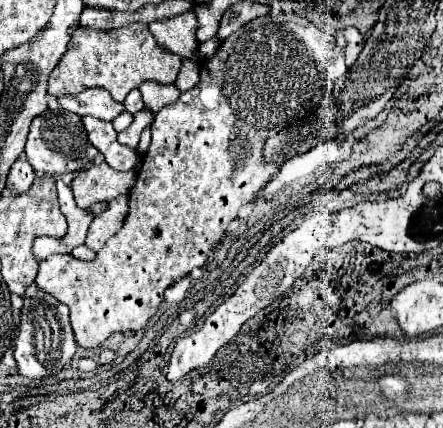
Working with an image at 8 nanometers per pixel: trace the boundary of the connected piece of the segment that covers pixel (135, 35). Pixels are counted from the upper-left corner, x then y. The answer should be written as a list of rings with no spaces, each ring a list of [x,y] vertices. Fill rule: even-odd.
[[[136,22],[116,30],[88,30],[78,28],[68,42],[68,50],[54,66],[48,78],[48,94],[76,94],[90,86],[106,88],[116,102],[124,102],[126,94],[144,80],[156,80],[170,84],[176,80],[182,66],[182,58],[162,48],[148,26]]]

